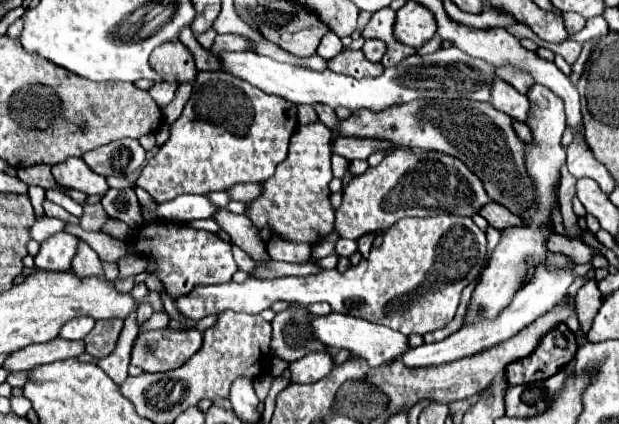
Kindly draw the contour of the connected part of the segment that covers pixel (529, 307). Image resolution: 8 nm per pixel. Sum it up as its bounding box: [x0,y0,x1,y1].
[402,267,574,367]

